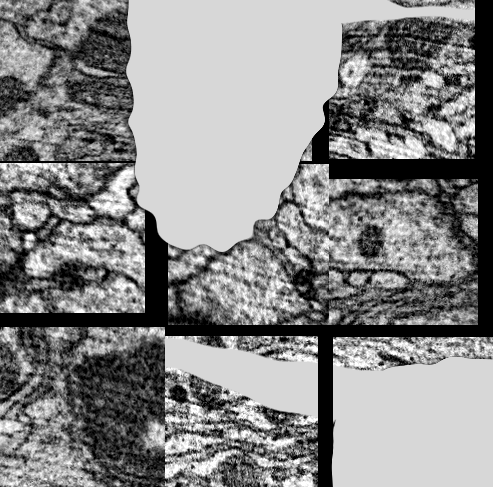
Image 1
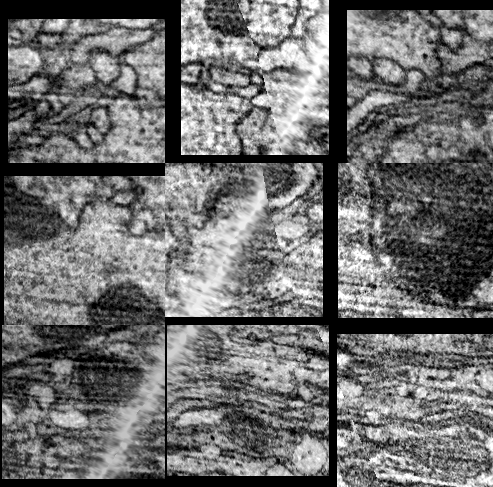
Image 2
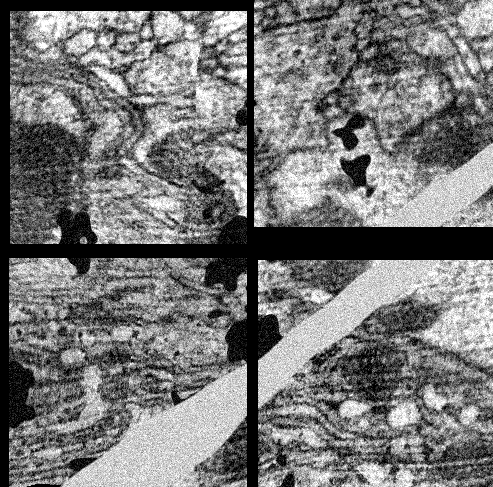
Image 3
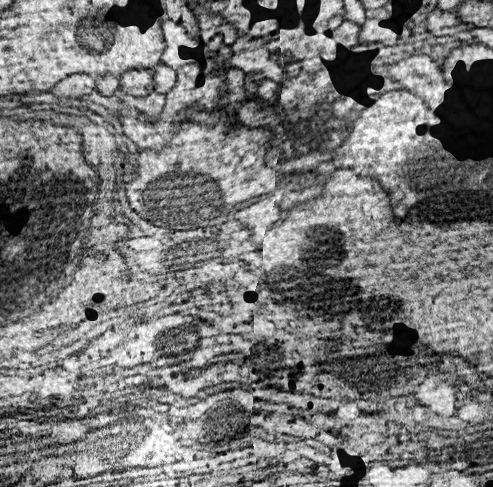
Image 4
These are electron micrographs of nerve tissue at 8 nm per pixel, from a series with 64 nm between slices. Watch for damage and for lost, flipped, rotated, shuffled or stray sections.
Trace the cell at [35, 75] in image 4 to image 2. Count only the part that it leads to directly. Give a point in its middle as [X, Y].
[377, 30]

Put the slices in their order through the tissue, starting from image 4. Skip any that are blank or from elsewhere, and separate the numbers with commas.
4, 1, 3, 2

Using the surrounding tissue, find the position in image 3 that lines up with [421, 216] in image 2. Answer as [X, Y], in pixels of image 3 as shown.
[33, 186]

